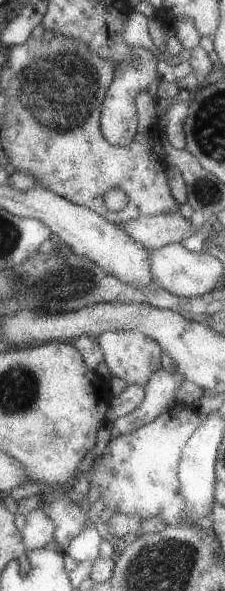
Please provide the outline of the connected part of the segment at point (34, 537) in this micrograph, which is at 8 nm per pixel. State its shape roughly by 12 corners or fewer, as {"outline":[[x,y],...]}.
{"outline":[[45,509],[26,519],[28,551],[56,545],[55,523]]}

